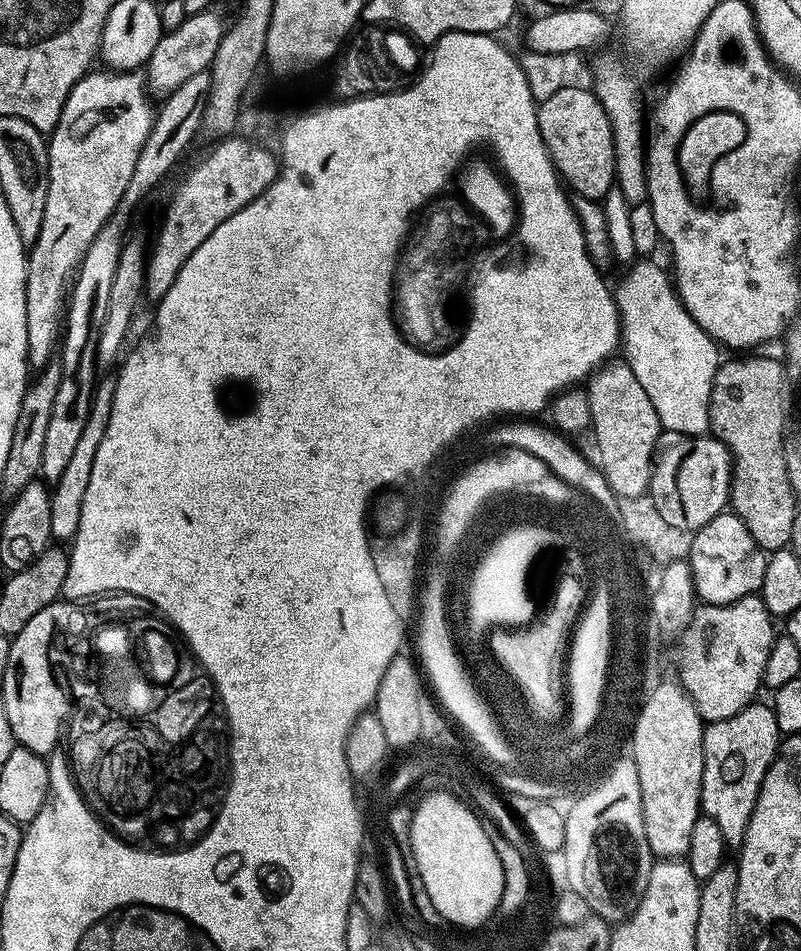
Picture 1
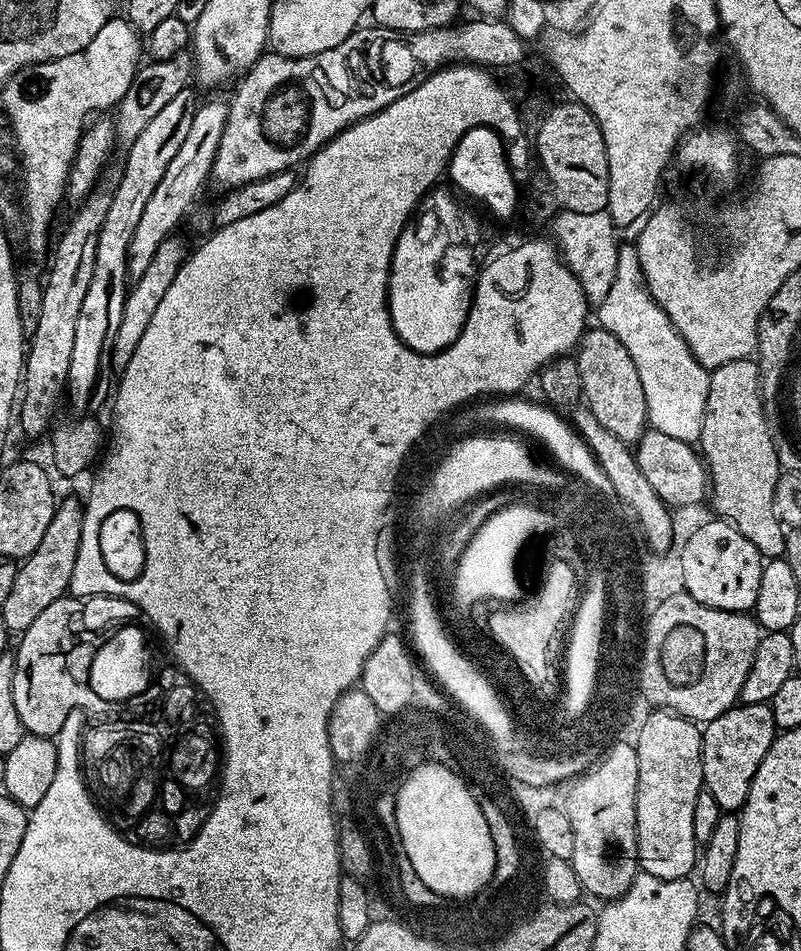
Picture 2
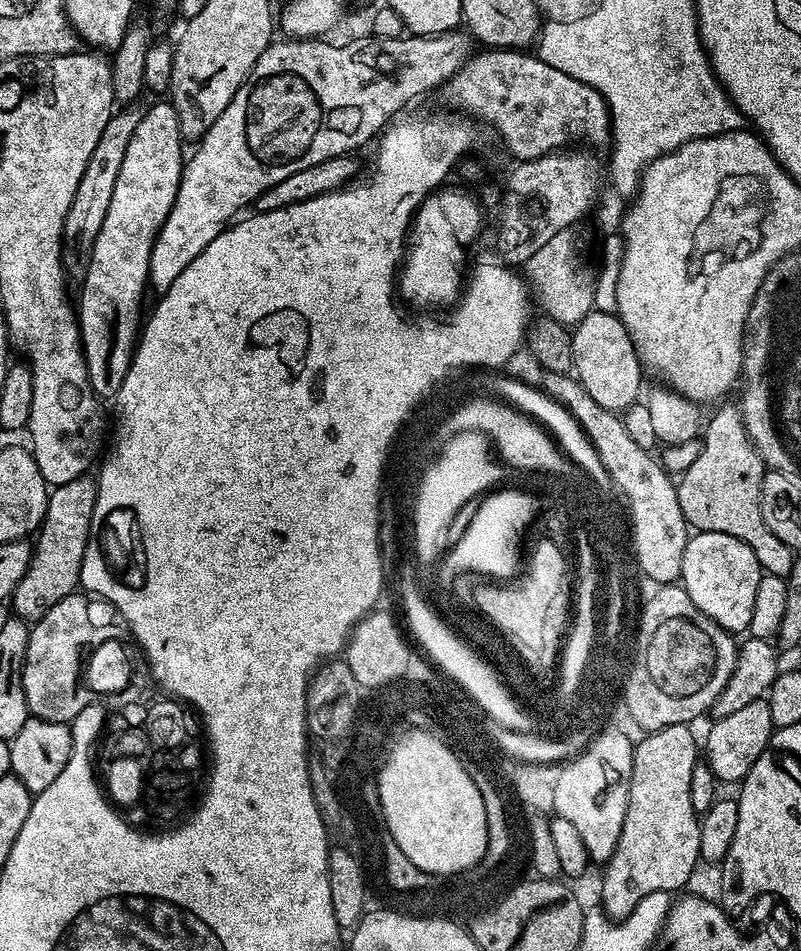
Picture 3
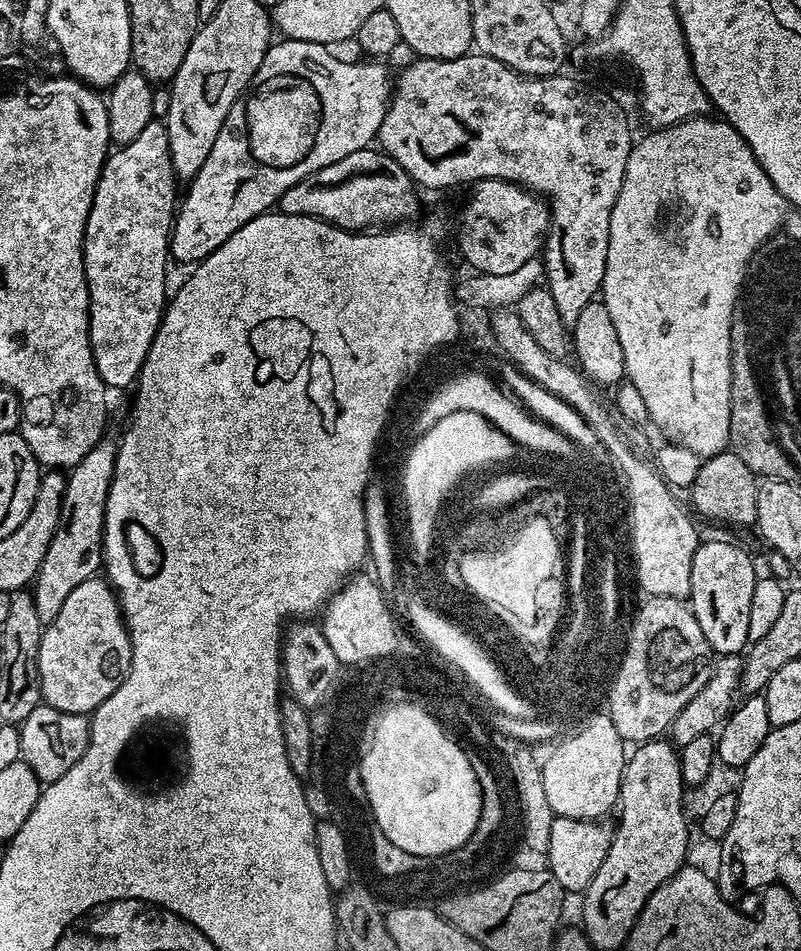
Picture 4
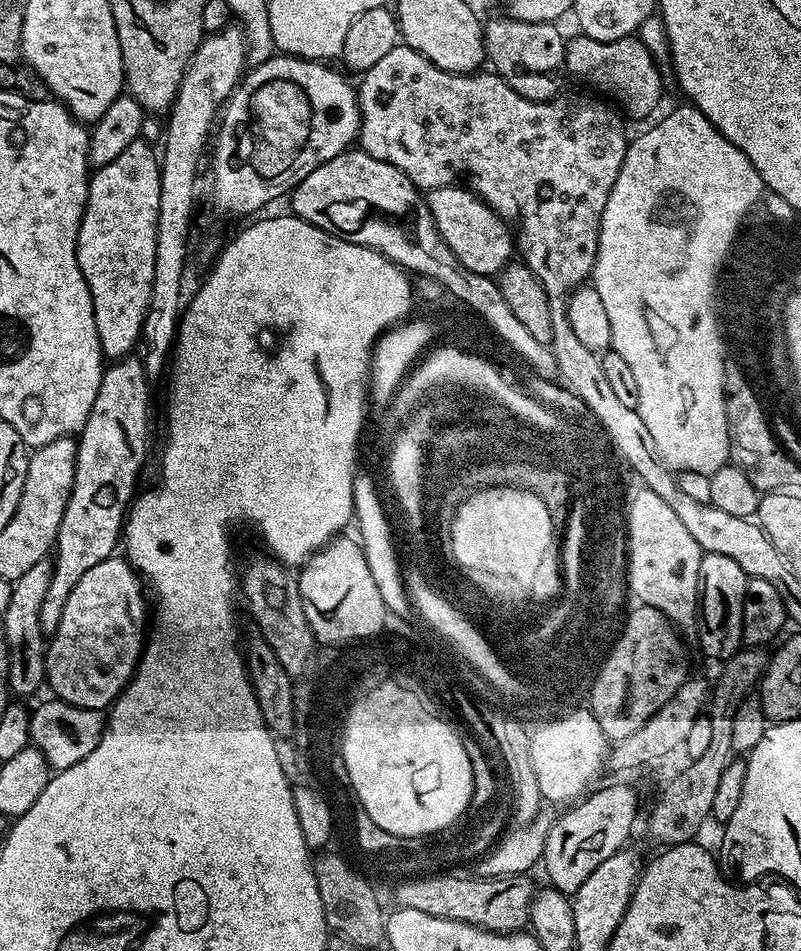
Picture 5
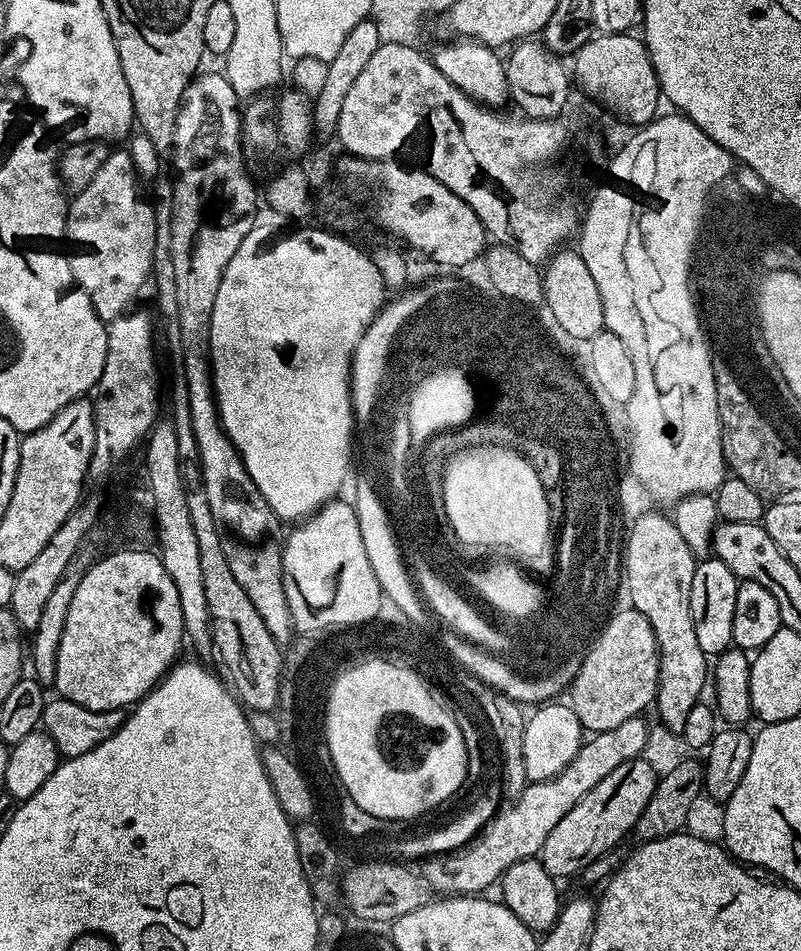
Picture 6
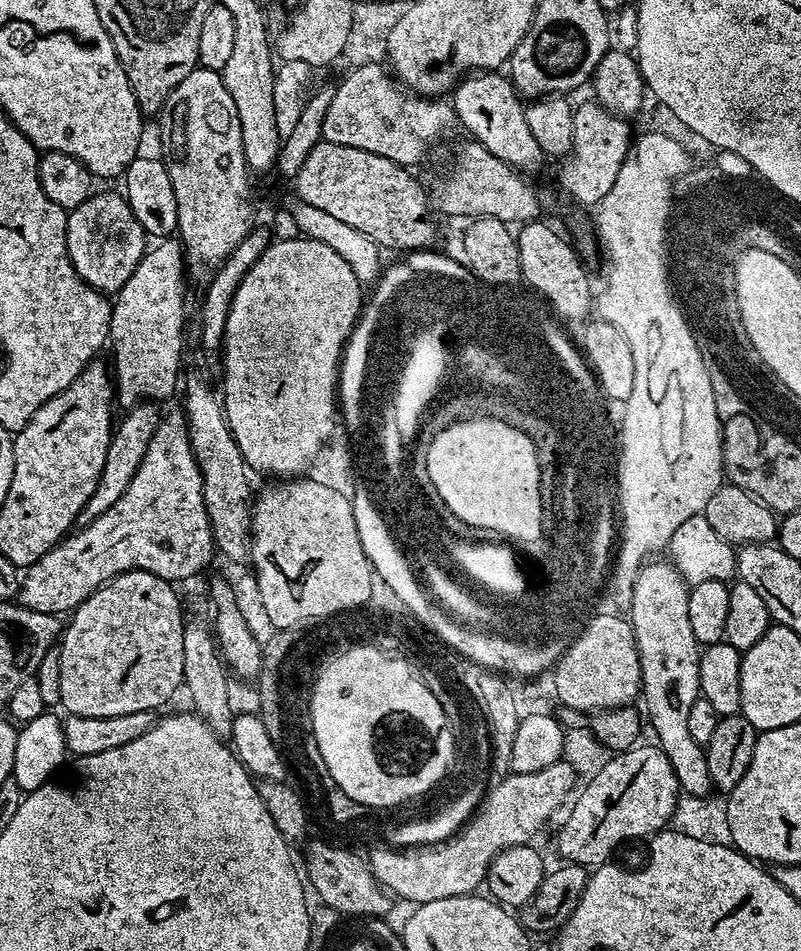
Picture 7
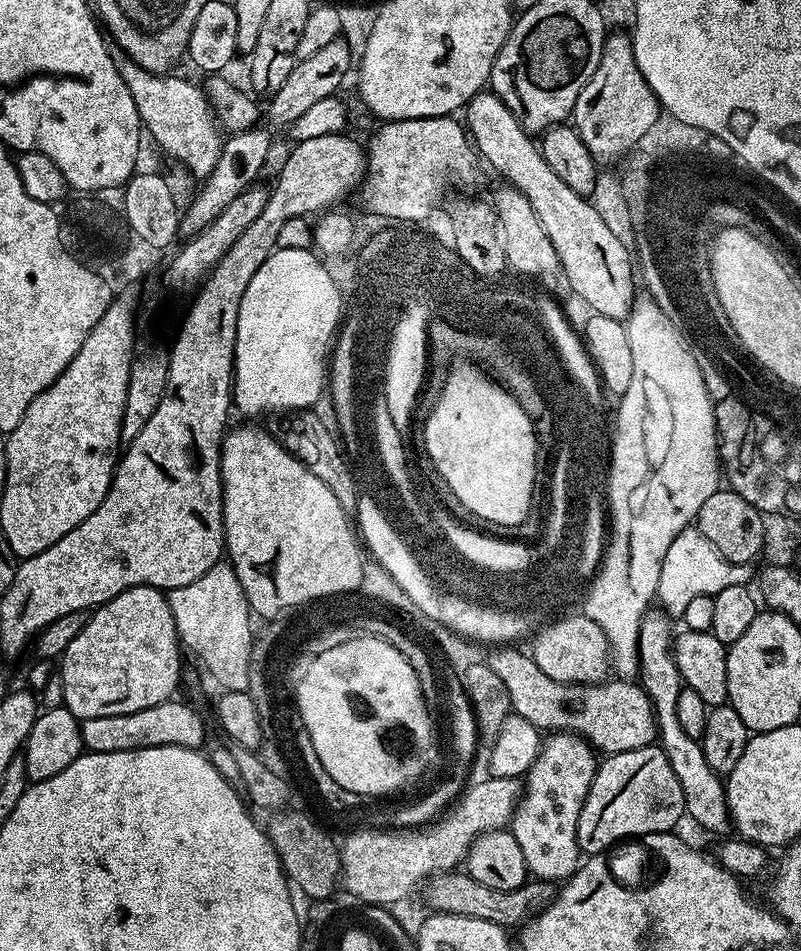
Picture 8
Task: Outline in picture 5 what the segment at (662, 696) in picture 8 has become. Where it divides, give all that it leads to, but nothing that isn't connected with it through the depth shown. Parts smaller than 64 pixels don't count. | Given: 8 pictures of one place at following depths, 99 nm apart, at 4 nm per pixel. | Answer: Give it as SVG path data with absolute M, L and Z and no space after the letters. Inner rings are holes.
M646 487L639 491L627 505L627 587L640 604L658 610L681 633L691 633L696 626L700 547L658 494Z

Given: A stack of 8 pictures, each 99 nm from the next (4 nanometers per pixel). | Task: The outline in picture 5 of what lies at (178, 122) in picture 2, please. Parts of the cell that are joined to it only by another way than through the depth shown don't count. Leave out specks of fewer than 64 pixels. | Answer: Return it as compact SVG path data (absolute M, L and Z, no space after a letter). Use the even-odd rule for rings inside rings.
M144 139L130 142L114 162L106 162L106 166L91 173L76 253L78 266L92 295L100 350L109 361L129 355L132 347L141 343L140 331L150 306L150 290L154 286L159 209L158 152Z

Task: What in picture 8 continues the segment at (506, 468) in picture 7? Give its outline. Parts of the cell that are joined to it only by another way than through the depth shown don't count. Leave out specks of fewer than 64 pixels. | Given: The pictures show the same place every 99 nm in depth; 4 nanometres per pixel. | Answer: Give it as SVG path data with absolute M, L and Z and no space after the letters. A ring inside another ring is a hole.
M460 362L451 369L445 388L434 401L436 405L424 424L424 444L436 467L435 475L450 484L455 502L478 519L504 528L518 527L532 508L532 488L534 492L538 484L536 433L531 418L502 383L472 362Z

